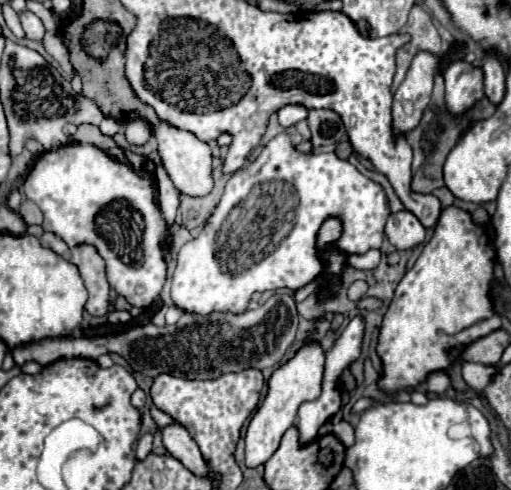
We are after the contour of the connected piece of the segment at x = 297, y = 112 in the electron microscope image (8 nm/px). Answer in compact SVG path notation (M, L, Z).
M287 105L287 107L279 109L277 115L279 115L279 125L281 125L283 129L287 129L287 127L297 125L299 121L307 119L309 111L307 111L305 107L301 107L301 105Z

